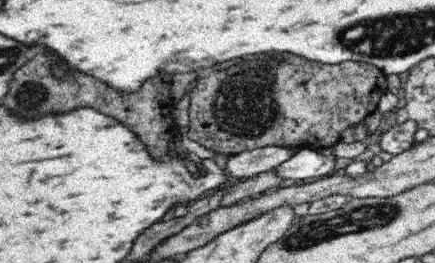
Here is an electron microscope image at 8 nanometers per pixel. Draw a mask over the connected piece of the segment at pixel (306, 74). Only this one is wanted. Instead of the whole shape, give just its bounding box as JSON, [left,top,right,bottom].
[187,55,387,156]

